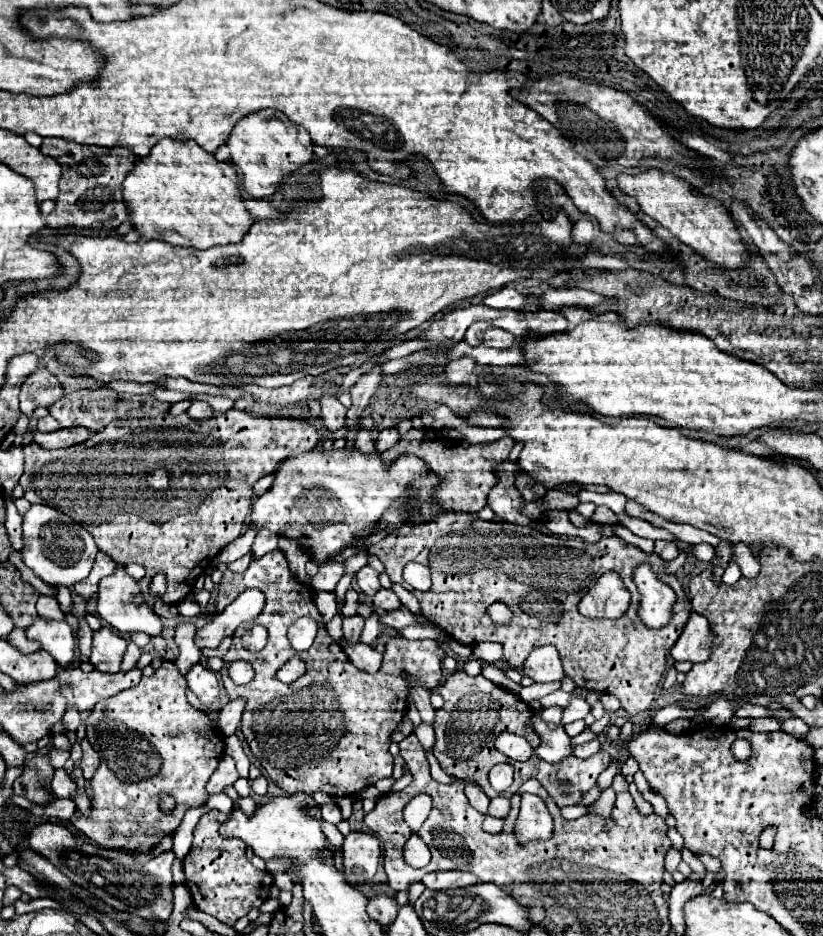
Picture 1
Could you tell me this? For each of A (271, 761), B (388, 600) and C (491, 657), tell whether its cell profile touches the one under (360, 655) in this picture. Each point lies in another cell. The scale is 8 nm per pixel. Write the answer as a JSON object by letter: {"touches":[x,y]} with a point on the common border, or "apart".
{"A":{"touches":[356,666]},"B":"apart","C":"apart"}

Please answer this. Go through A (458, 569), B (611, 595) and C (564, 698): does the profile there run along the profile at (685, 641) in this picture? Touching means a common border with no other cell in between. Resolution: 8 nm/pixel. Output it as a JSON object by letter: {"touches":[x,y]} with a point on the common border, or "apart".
{"A":{"touches":[679,635]},"B":"apart","C":"apart"}

